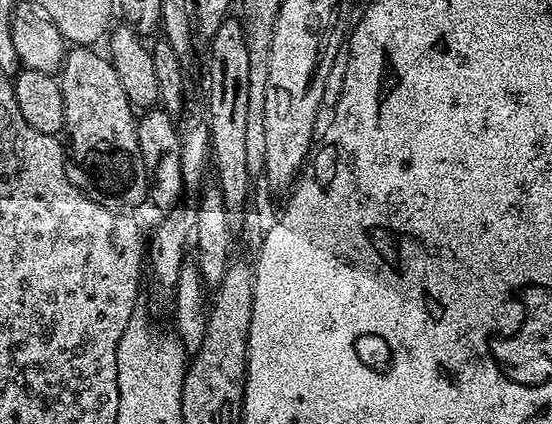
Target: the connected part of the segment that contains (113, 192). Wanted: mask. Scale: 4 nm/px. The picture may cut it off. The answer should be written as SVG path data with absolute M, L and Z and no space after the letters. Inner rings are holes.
M74 47L67 52L66 59L62 63L60 70L60 84L62 87L62 98L64 99L64 119L66 124L64 126L65 136L70 136L70 145L68 141L68 161L66 167L66 174L68 179L73 183L80 192L84 195L88 195L96 203L100 203L104 207L115 211L130 211L133 205L138 205L142 200L147 200L148 190L151 188L152 181L148 176L148 165L146 169L146 161L142 158L142 149L144 149L143 142L138 139L138 123L136 120L136 109L130 104L128 95L124 93L124 88L120 85L120 77L114 70L114 64L109 56L97 53L97 48L94 47Z

